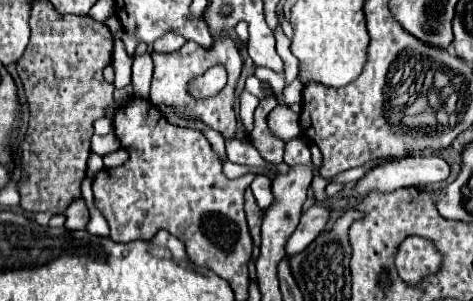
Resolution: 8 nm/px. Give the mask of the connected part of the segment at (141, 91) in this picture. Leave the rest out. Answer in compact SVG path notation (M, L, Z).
M147 49L143 55L137 55L135 61L133 61L133 87L135 87L135 97L149 101L151 77L153 77L153 61L151 61L151 53Z

